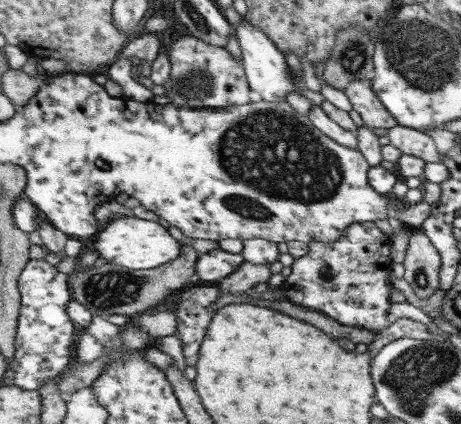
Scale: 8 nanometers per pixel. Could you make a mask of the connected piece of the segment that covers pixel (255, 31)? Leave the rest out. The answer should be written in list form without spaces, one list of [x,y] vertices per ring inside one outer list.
[[[245,17],[241,24],[234,27],[234,32],[242,48],[242,59],[251,89],[257,91],[264,101],[281,102],[280,99],[286,93],[294,91],[294,87],[286,79],[286,63],[282,59],[282,53],[274,47],[275,42],[264,33],[264,30],[260,26],[254,25],[252,22],[246,20]]]

